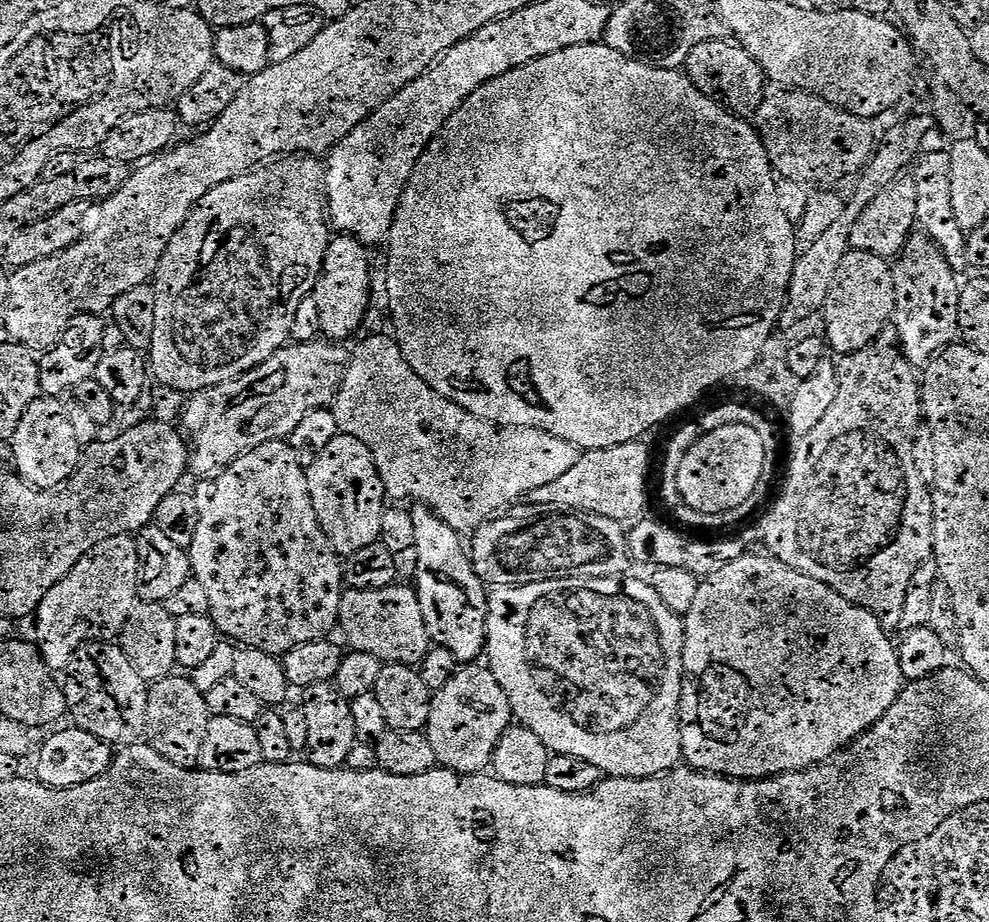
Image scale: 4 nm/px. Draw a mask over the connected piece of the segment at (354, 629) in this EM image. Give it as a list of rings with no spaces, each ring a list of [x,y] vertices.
[[[397,582],[384,589],[356,589],[349,587],[340,603],[339,627],[344,627],[344,636],[348,639],[347,647],[352,650],[372,654],[384,664],[411,664],[420,666],[427,658],[429,649],[433,647],[428,637],[426,618],[422,618],[422,606],[416,597],[415,587],[408,588],[404,582]]]

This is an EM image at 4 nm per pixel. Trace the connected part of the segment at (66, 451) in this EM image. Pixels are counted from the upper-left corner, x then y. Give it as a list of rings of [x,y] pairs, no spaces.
[[[42,394],[30,402],[26,414],[22,414],[22,422],[18,422],[18,430],[14,430],[10,447],[15,471],[26,483],[41,490],[63,486],[79,468],[82,459],[82,447],[70,423],[68,404],[55,396]]]

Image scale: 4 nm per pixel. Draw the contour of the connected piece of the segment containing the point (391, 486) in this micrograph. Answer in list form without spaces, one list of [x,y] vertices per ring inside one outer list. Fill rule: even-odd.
[[[391,335],[372,336],[357,350],[356,356],[354,352],[346,365],[344,381],[340,384],[340,392],[331,405],[331,410],[338,422],[341,433],[358,438],[358,442],[362,442],[371,450],[374,462],[378,466],[378,474],[384,483],[384,491],[391,499],[392,496],[396,499],[393,501],[404,502],[400,500],[406,499],[407,496],[413,496],[413,501],[416,504],[424,504],[431,508],[454,531],[461,534],[467,533],[467,528],[475,530],[480,525],[489,523],[500,512],[498,511],[499,508],[504,508],[507,504],[512,504],[515,500],[522,499],[527,492],[536,492],[539,488],[542,488],[542,490],[547,489],[549,485],[565,476],[575,466],[582,453],[581,449],[575,448],[570,442],[566,442],[549,432],[543,432],[537,428],[499,428],[488,420],[478,418],[475,411],[469,410],[465,405],[457,404],[455,400],[448,400],[441,392],[433,390],[421,376],[414,374],[410,362],[406,362],[406,358],[402,354],[400,345],[396,343]]]

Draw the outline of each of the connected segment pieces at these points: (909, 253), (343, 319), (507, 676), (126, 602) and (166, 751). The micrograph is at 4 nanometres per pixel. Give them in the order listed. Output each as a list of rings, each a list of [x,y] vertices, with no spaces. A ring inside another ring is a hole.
[[[923,234],[909,237],[906,247],[893,265],[895,302],[890,310],[894,324],[892,328],[899,339],[905,359],[915,368],[927,367],[933,356],[955,343],[959,337],[961,285],[952,268],[951,261],[945,259],[937,245]]]
[[[343,234],[329,239],[328,249],[324,265],[320,271],[320,281],[316,283],[315,297],[318,302],[318,314],[322,318],[321,333],[329,341],[344,342],[348,340],[364,324],[364,319],[368,316],[368,307],[372,304],[372,264],[368,261],[369,249],[360,240],[355,240],[353,236]]]
[[[628,574],[623,578],[611,576],[593,580],[535,580],[533,584],[519,584],[516,588],[495,589],[488,598],[486,660],[494,678],[498,678],[502,690],[506,690],[510,698],[513,717],[523,727],[538,734],[549,753],[583,758],[598,766],[598,770],[602,770],[608,778],[625,776],[641,780],[647,776],[661,776],[681,763],[680,699],[684,688],[684,622],[666,606],[666,602],[662,602],[662,598],[658,598],[658,590],[654,590],[647,579],[635,580],[632,574]],[[654,650],[658,652],[658,662],[666,660],[664,668],[674,672],[654,672]]]
[[[135,535],[106,538],[106,542],[94,546],[94,550],[80,559],[74,570],[42,598],[34,613],[34,643],[46,666],[53,670],[67,669],[85,644],[115,641],[140,600],[139,585],[140,563]]]
[[[173,674],[155,681],[148,689],[147,743],[162,758],[174,762],[179,768],[195,769],[200,762],[206,732],[213,715],[208,709],[208,698],[198,690],[196,683],[184,674]]]

